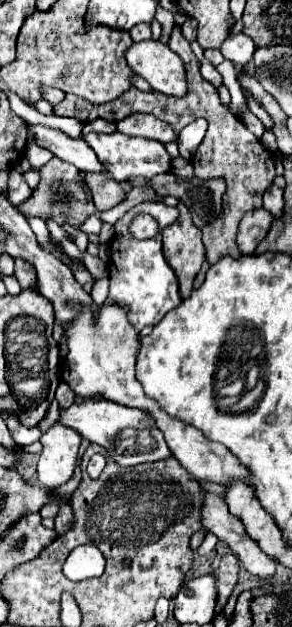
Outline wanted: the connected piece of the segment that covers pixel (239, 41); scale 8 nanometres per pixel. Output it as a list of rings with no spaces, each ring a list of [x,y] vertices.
[[[240,33],[240,35],[228,35],[228,39],[226,39],[226,43],[222,45],[220,51],[236,67],[244,67],[244,65],[248,65],[252,61],[256,45],[248,35]]]

